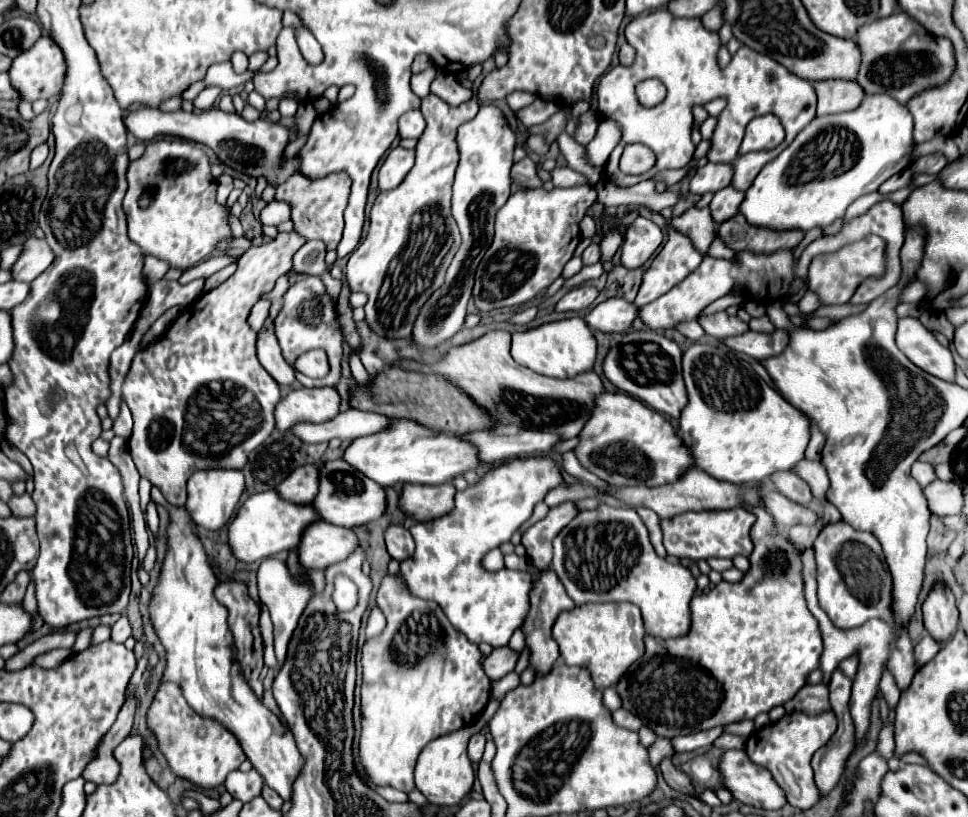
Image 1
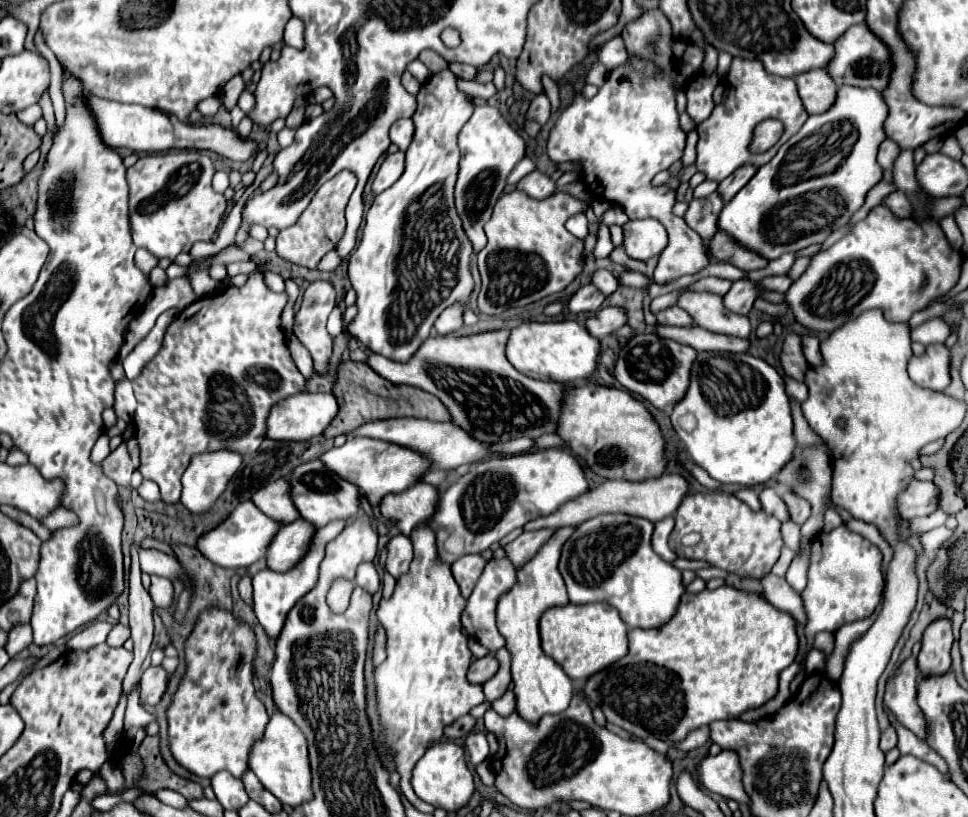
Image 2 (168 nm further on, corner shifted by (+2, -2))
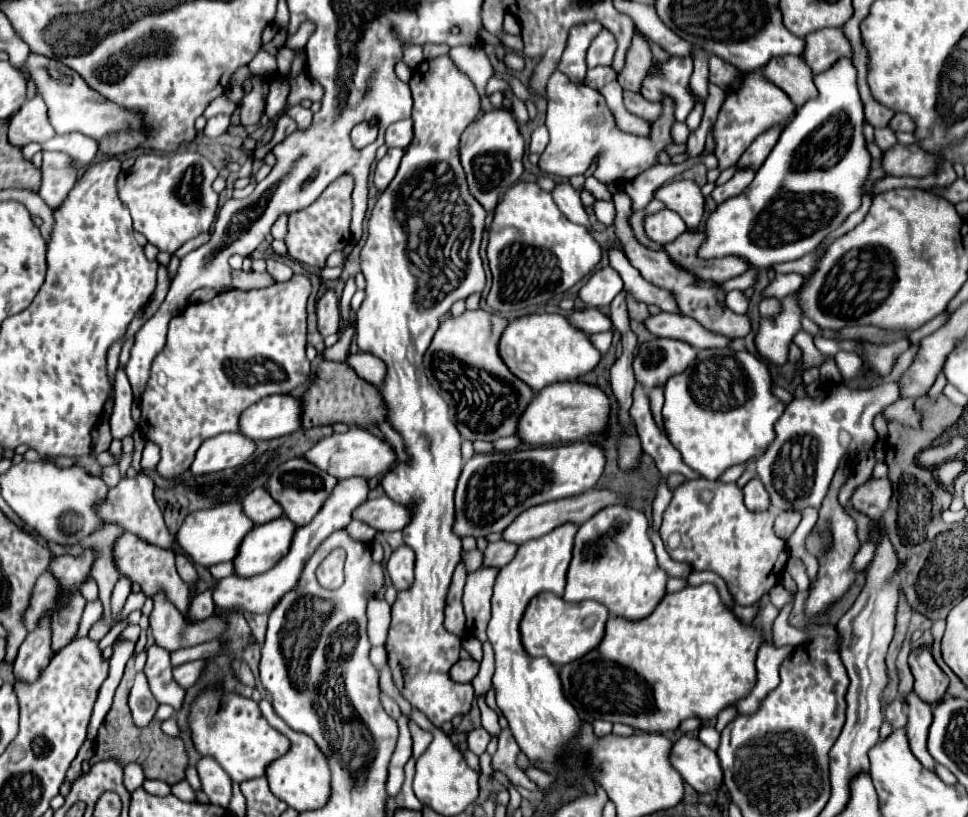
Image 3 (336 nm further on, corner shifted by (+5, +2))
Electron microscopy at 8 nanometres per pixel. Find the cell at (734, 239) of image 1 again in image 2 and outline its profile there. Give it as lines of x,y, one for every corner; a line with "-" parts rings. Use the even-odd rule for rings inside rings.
719,228
713,236
713,240
709,242
709,250
711,256
719,262
729,262
745,272
757,270
757,268
765,268
767,260
763,256
759,256
757,252
751,252
749,248
737,244
729,234
725,236
725,232

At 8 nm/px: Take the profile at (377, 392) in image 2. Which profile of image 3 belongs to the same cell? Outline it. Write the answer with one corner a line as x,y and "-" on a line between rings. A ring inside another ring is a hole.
322,360
318,364
316,378
308,386
308,390
300,396
300,402
302,402
304,430
320,424
334,424
334,422
344,422
348,426
352,426
354,422
374,426
376,422
386,420
386,408
382,404
378,388
372,384
366,384
364,380
358,380
358,376
354,376
354,370
346,362

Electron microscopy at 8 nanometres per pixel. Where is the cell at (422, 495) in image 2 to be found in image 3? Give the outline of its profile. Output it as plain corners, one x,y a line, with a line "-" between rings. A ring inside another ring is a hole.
380,496
380,498
366,500
364,504
360,504
352,516
354,520
360,520
372,526
374,530
394,532
394,530
402,530
408,524
410,510
406,506
396,504
388,496

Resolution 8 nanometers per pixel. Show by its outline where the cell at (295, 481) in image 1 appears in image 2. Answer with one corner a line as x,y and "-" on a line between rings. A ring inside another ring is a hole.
275,480
265,488
257,490
253,494
253,502
257,504
257,508
261,508
261,512
279,522
289,524
291,520
299,518
299,512
291,500
291,490
287,480

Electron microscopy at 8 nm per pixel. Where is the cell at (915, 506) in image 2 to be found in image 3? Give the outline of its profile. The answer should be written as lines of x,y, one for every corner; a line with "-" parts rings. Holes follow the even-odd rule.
870,478
862,486
858,486
850,498
850,506
856,512
866,514
868,518
874,520
882,518
888,504
890,504
890,482
886,478
882,480

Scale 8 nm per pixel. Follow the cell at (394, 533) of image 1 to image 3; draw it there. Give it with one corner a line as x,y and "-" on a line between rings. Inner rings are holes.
400,546
388,560
386,570
392,578
392,584
396,588
396,592
402,592
406,588
412,586
414,582
414,552
410,552
410,548

